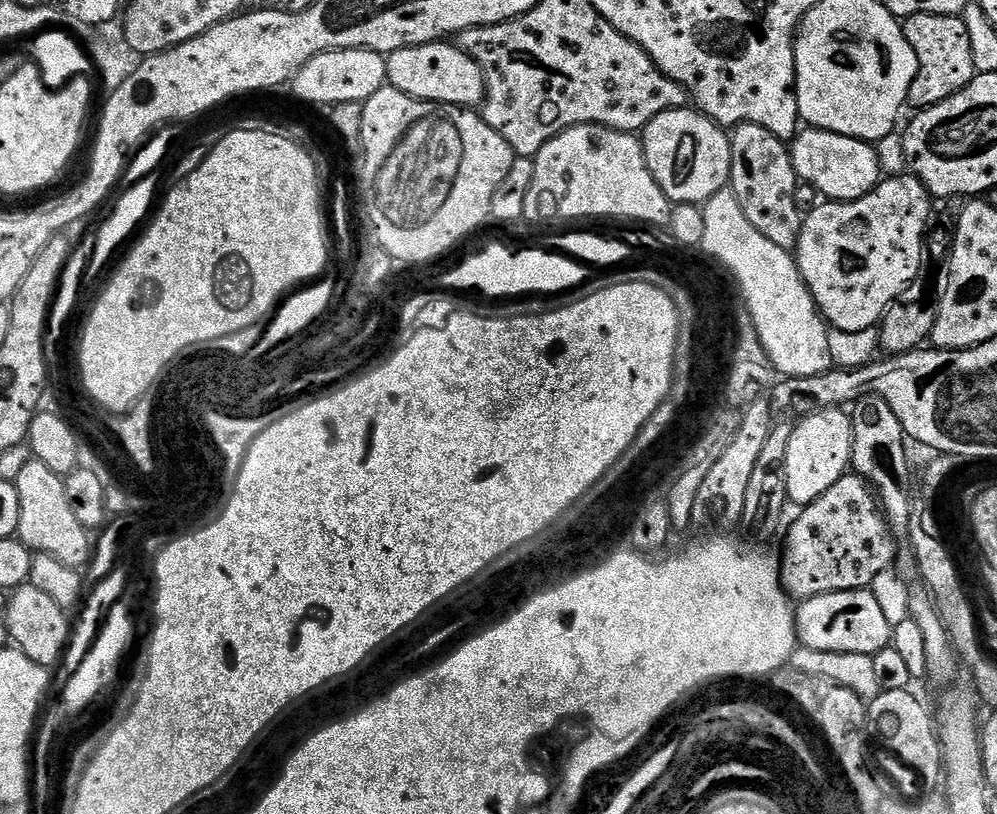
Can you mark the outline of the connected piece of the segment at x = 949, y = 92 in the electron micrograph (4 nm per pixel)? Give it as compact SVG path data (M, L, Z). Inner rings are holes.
M914 14L903 21L904 36L918 58L918 74L908 91L908 104L916 110L933 108L938 102L960 92L977 75L972 53L972 32L960 16Z

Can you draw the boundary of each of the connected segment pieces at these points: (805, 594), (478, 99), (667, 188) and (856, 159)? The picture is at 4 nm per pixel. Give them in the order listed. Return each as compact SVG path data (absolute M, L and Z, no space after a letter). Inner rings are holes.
M845 474L838 478L838 482L834 482L826 494L819 496L813 504L803 505L799 512L800 517L789 526L784 536L784 552L780 556L780 583L789 597L801 602L836 591L871 589L891 566L898 540L884 519L884 510L872 491L872 485L861 476Z
M433 42L403 48L389 52L386 56L388 66L387 83L393 88L402 90L402 94L419 100L429 100L435 104L457 104L469 110L483 105L484 75L474 62L455 43Z
M669 108L643 130L646 166L673 205L699 204L725 191L732 179L732 142L729 133L699 110Z
M805 127L791 141L792 165L797 177L821 192L828 202L857 200L873 192L882 179L878 154L867 140L850 138L842 134L824 132L820 128Z

